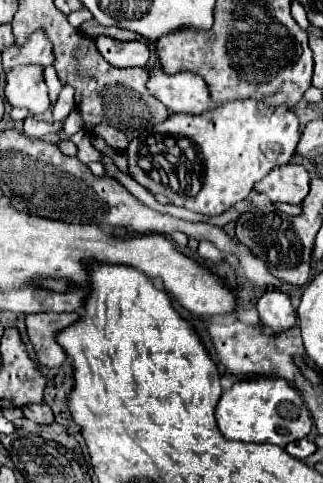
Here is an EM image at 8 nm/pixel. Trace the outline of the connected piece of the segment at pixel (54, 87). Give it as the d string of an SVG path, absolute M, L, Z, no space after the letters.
M45 67L43 77L45 77L47 87L49 87L49 99L51 99L51 103L55 103L55 101L57 101L57 95L59 95L59 91L61 91L61 87L63 87L63 85L59 83L57 73L55 73L55 69L53 69L53 67Z

